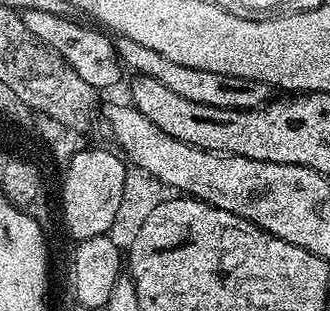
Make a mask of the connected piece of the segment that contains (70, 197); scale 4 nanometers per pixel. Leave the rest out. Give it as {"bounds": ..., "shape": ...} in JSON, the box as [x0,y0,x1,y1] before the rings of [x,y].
{"bounds":[58,147,130,241],"shape":[[[89,147],[77,153],[63,169],[58,200],[64,203],[64,224],[73,236],[73,241],[103,236],[111,230],[118,206],[123,200],[123,187],[130,182],[130,176],[124,169],[125,161],[115,151],[112,152]]]}

